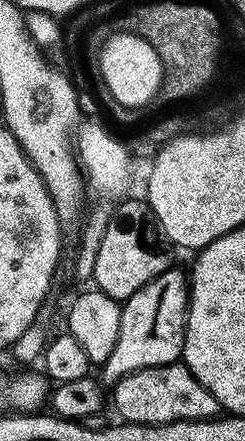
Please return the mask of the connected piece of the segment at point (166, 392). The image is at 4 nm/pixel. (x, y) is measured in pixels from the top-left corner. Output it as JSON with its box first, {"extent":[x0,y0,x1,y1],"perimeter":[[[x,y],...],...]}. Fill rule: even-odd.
{"extent":[110,363,221,425],"perimeter":[[[173,363],[146,367],[128,373],[121,381],[115,382],[110,401],[116,404],[123,420],[129,425],[165,425],[175,421],[206,421],[221,412],[218,399],[194,379],[187,365]]]}

